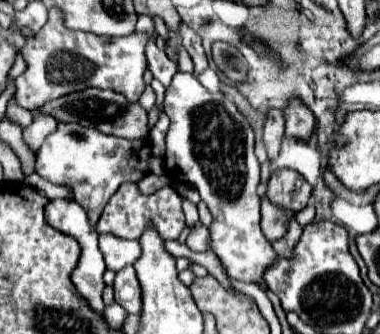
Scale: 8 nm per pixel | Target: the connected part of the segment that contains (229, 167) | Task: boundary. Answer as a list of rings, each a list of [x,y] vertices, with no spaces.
[[[177,72],[171,80],[171,84],[165,90],[165,112],[171,120],[167,136],[165,136],[165,168],[169,178],[177,178],[181,182],[187,182],[197,188],[201,194],[201,200],[207,204],[213,222],[209,226],[209,246],[217,254],[217,258],[227,268],[229,278],[239,282],[253,282],[261,290],[267,290],[267,284],[263,280],[263,274],[269,266],[277,262],[277,254],[271,246],[271,242],[261,232],[261,208],[259,208],[259,196],[257,196],[257,184],[259,184],[259,160],[255,156],[255,136],[249,126],[249,122],[241,116],[237,106],[221,92],[209,92],[205,90],[193,74]]]

